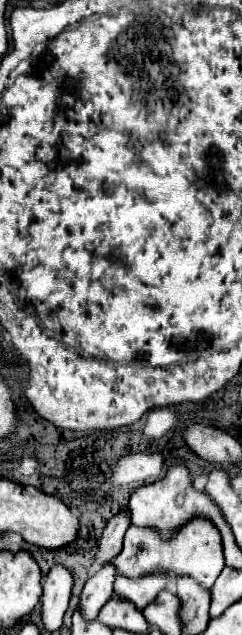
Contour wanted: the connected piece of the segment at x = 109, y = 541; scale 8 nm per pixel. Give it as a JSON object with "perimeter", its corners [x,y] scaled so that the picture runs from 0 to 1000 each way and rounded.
{"perimeter":[[[529,800],[496,803],[479,813],[455,816],[455,822],[430,831],[430,841],[405,854],[413,869],[397,872],[397,885],[463,885],[479,879],[479,872],[496,872],[496,860],[512,850],[512,841],[529,835],[537,822],[529,822]]]}

